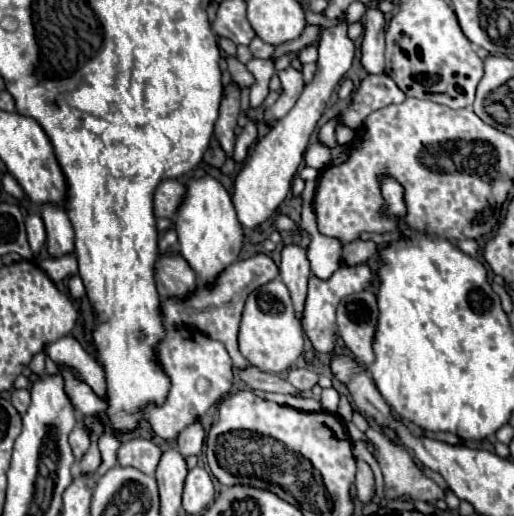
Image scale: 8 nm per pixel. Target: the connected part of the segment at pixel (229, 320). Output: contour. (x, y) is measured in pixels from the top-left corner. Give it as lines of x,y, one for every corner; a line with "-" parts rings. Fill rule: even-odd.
256,254
256,256
248,258
248,260
234,262
232,266
228,266
218,276
218,280
214,282
212,288
200,286
196,290
196,294
192,294
190,298
186,298
182,302
178,302
174,298
166,300
162,304
164,322
174,324
174,326
192,326
192,328
200,330
202,334
206,334
206,336
210,336
214,340
220,340
226,346
226,350
228,350
228,354
230,354
230,358
234,362
234,368
244,368
246,358
240,354
238,342
236,342
242,308
244,308
244,302
246,302
250,292
254,292
256,288
260,288
262,284
266,284
266,282
270,282
274,278
278,278
278,266
274,264
274,260
268,254

